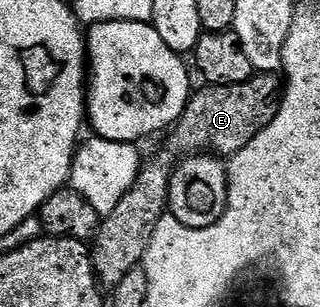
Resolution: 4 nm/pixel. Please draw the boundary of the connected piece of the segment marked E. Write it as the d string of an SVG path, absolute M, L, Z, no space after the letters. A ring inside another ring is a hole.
M258 73L244 83L206 85L201 88L191 92L186 109L169 130L170 142L166 149L160 150L151 161L143 164L128 195L124 195L124 199L116 203L116 211L105 214L99 224L92 242L92 256L94 274L103 290L113 291L120 279L128 275L128 271L141 266L156 223L160 223L160 219L168 213L170 174L176 159L209 153L229 159L248 147L248 143L252 143L252 139L256 139L256 135L260 135L260 131L264 131L264 127L268 127L278 113L284 81L278 73Z

